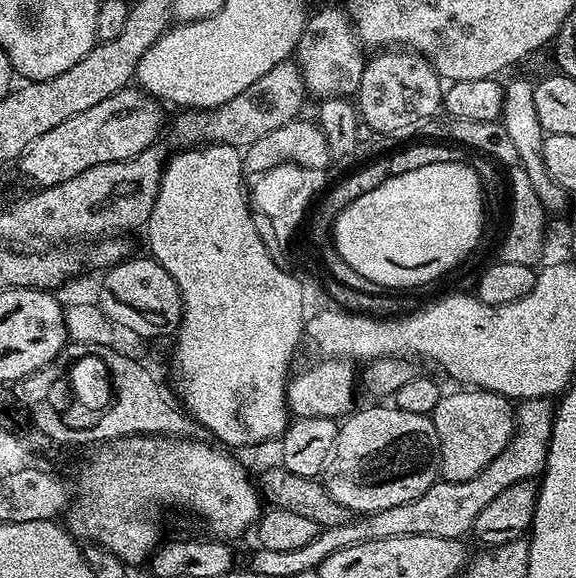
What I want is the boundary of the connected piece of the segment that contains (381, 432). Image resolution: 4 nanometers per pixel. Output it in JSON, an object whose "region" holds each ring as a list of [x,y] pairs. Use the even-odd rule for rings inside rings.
{"region":[[[396,406],[361,408],[352,411],[339,424],[331,458],[325,465],[327,493],[341,502],[341,506],[345,506],[351,514],[389,510],[389,506],[401,506],[401,502],[413,502],[413,498],[421,498],[421,494],[425,494],[425,490],[429,490],[429,486],[437,483],[441,476],[439,439],[430,415],[410,413]]]}

